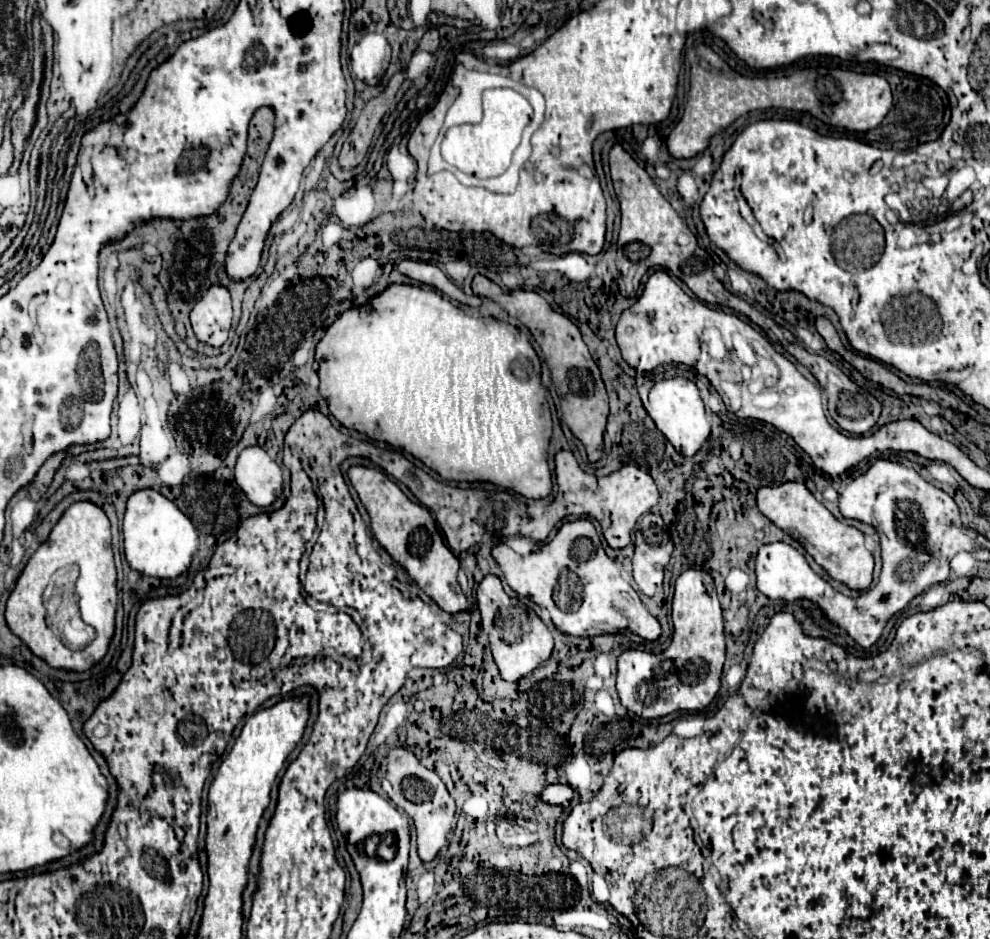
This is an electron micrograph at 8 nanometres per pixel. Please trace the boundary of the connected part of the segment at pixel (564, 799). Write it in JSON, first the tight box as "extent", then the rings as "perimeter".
{"extent":[540,783,578,807],"perimeter":[[[550,783],[540,793],[540,799],[544,803],[548,803],[548,805],[562,805],[562,807],[570,805],[576,797],[578,797],[578,793],[566,783]]]}

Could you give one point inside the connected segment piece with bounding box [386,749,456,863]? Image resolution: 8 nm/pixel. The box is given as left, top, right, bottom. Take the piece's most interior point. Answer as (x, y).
(419, 791)

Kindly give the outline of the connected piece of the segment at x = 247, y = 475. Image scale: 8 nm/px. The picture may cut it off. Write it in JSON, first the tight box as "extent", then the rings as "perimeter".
{"extent":[234,447,282,507],"perimeter":[[[246,447],[238,455],[234,475],[254,505],[268,507],[282,493],[282,471],[262,447]]]}

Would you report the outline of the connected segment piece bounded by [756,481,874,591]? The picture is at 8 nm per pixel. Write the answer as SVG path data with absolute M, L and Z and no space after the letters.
M782 483L776 487L758 489L760 511L782 531L792 533L794 539L814 557L814 561L834 579L852 591L862 591L872 581L874 559L864 545L864 535L850 525L840 523L834 515L806 489L804 483Z

